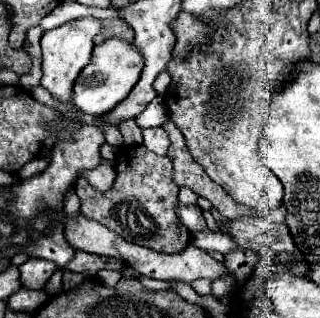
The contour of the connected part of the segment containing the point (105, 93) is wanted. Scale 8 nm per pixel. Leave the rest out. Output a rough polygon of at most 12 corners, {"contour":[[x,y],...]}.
{"contour":[[131,43],[93,49],[71,93],[79,111],[109,113],[141,75]]}

